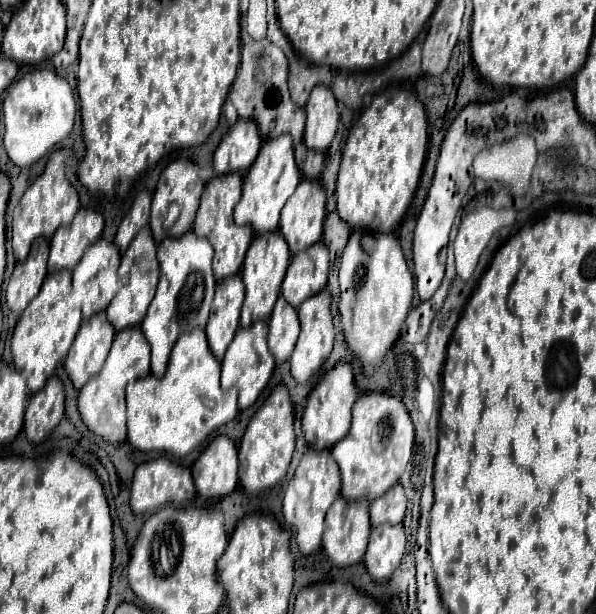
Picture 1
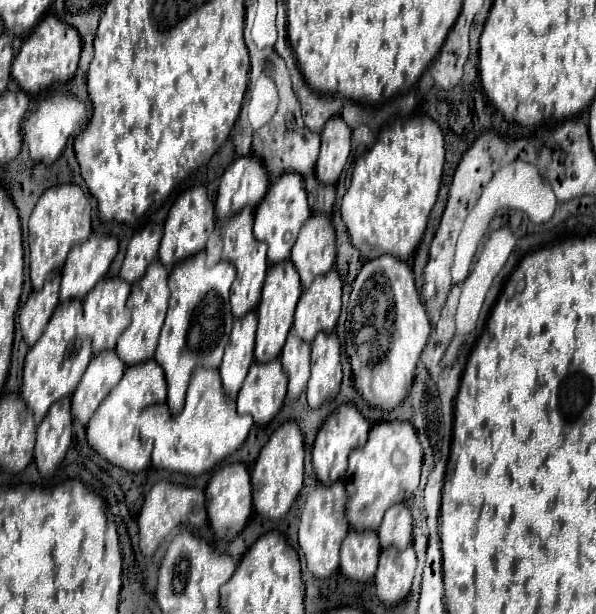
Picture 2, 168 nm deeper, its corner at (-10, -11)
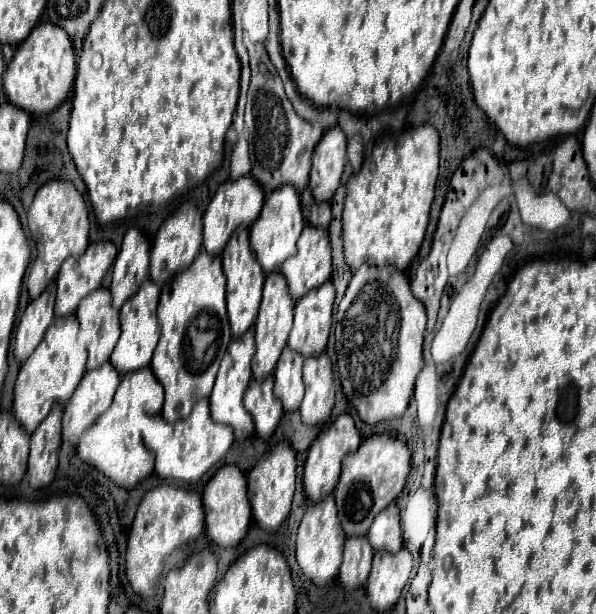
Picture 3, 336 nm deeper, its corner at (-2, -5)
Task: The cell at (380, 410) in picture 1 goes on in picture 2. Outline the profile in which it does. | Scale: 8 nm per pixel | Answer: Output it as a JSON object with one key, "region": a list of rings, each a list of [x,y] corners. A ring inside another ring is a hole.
{"region":[[[398,420],[376,424],[370,430],[368,444],[350,452],[350,458],[348,458],[344,486],[346,486],[346,494],[348,494],[346,520],[348,520],[350,528],[356,532],[378,530],[384,512],[398,502],[406,502],[414,494],[414,490],[418,488],[418,480],[420,480],[420,468],[422,468],[422,446],[420,446],[420,440],[416,436],[414,426],[410,422],[398,422]]]}

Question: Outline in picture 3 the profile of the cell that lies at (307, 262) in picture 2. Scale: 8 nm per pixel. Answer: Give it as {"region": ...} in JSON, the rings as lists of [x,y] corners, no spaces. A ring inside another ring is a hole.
{"region":[[[304,226],[298,240],[298,252],[282,264],[282,274],[288,280],[292,298],[298,300],[306,292],[330,280],[330,272],[332,256],[326,228]]]}

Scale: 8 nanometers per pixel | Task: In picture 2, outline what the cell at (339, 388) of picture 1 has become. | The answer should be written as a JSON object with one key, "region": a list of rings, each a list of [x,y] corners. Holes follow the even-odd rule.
{"region":[[[342,404],[336,412],[332,412],[326,422],[322,424],[314,448],[312,448],[312,464],[314,464],[314,474],[318,478],[318,482],[322,484],[334,484],[334,480],[340,480],[346,472],[346,464],[348,464],[348,454],[354,448],[360,448],[366,444],[368,440],[368,432],[370,432],[370,424],[368,420],[358,412],[356,406],[352,404]]]}

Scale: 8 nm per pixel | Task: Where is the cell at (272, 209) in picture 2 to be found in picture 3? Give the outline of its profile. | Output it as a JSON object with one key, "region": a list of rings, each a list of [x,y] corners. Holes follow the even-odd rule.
{"region":[[[280,186],[278,190],[270,192],[264,198],[262,212],[260,212],[258,220],[252,222],[252,226],[250,226],[250,248],[254,250],[254,254],[266,274],[278,272],[280,264],[296,252],[296,242],[298,242],[302,228],[304,228],[304,218],[302,218],[302,210],[300,210],[300,198],[298,198],[298,192],[294,186]]]}

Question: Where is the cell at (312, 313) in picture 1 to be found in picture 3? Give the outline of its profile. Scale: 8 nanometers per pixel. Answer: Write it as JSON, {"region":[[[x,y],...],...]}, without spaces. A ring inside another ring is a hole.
{"region":[[[326,352],[304,360],[304,384],[306,394],[300,404],[300,416],[304,424],[322,424],[330,418],[334,406],[334,372]]]}

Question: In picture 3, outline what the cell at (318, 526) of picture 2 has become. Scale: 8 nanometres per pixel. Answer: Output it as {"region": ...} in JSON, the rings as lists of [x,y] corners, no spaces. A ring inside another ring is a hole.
{"region":[[[334,494],[326,496],[324,500],[310,502],[304,510],[304,516],[300,520],[298,532],[296,532],[296,560],[300,570],[306,578],[310,578],[314,584],[326,584],[338,574],[338,566],[342,562],[342,544],[346,540],[344,530],[340,528],[338,516],[336,516],[336,502]]]}

